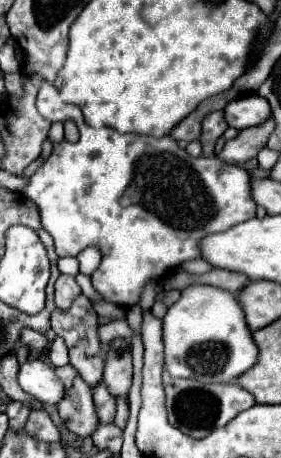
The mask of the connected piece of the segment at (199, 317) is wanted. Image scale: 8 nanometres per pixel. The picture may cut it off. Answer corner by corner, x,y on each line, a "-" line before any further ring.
211,285
183,289
179,301
163,317
163,341
169,373
199,383
235,383
257,363
259,355
237,295

